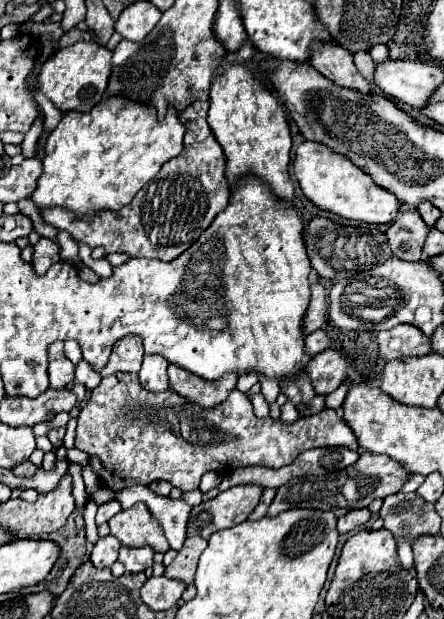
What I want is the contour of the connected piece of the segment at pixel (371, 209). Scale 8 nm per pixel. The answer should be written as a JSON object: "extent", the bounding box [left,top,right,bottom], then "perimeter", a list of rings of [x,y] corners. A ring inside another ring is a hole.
{"extent":[293,141,399,223],"perimeter":[[[303,141],[295,151],[293,173],[299,181],[303,195],[321,211],[329,211],[343,219],[363,223],[391,223],[397,217],[399,201],[385,189],[373,183],[373,179],[355,167],[347,157],[331,151],[329,147],[313,141]]]}

